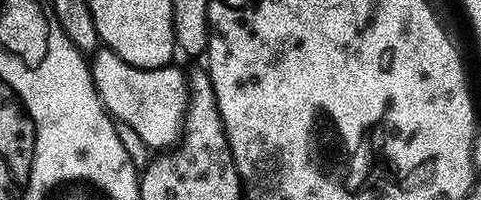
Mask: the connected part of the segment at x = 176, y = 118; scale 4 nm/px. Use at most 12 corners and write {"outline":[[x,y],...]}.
{"outline":[[90,57],[100,102],[152,151],[184,132],[190,89],[172,68]]}

